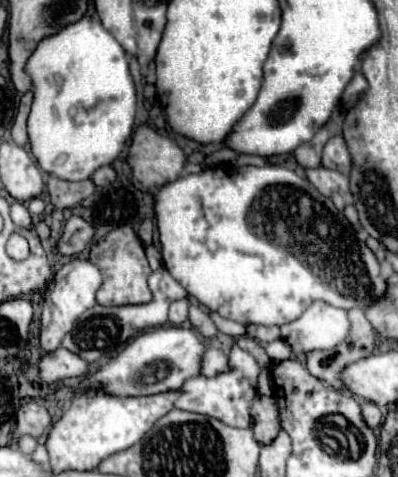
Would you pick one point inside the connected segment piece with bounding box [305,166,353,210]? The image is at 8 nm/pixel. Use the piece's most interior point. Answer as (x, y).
(333, 184)

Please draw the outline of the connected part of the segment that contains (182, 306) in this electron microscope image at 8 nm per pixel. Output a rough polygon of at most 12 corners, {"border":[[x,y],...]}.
{"border":[[177,300],[169,308],[169,322],[181,326],[187,320],[189,302]]}

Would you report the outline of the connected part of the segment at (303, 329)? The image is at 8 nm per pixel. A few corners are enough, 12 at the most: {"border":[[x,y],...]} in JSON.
{"border":[[313,302],[281,326],[293,354],[333,348],[347,312]]}

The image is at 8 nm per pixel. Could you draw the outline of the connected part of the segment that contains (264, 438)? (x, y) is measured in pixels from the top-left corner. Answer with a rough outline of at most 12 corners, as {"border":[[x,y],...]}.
{"border":[[257,394],[251,404],[253,434],[271,444],[279,434],[277,404]]}

